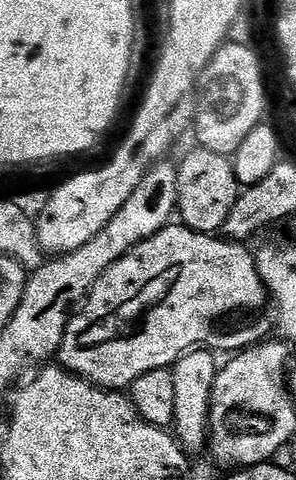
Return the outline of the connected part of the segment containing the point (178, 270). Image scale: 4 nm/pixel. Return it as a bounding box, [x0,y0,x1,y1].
[56,223,272,391]

